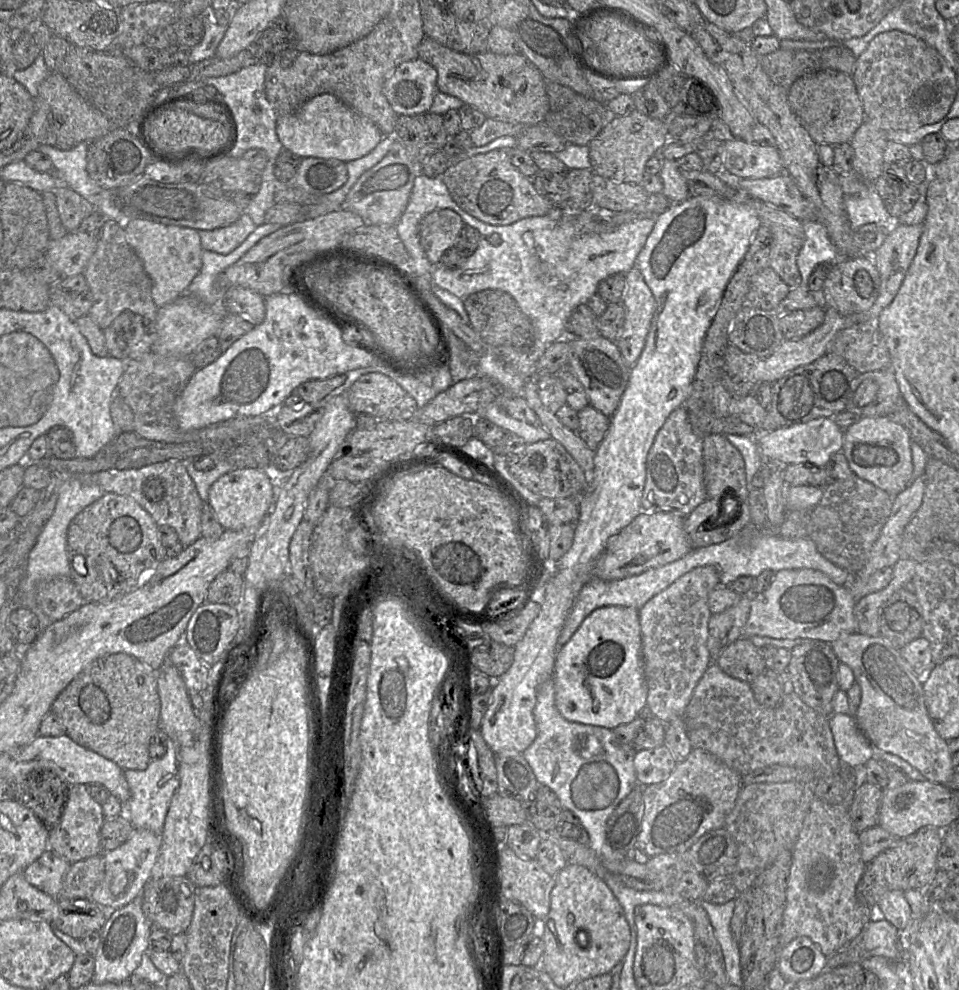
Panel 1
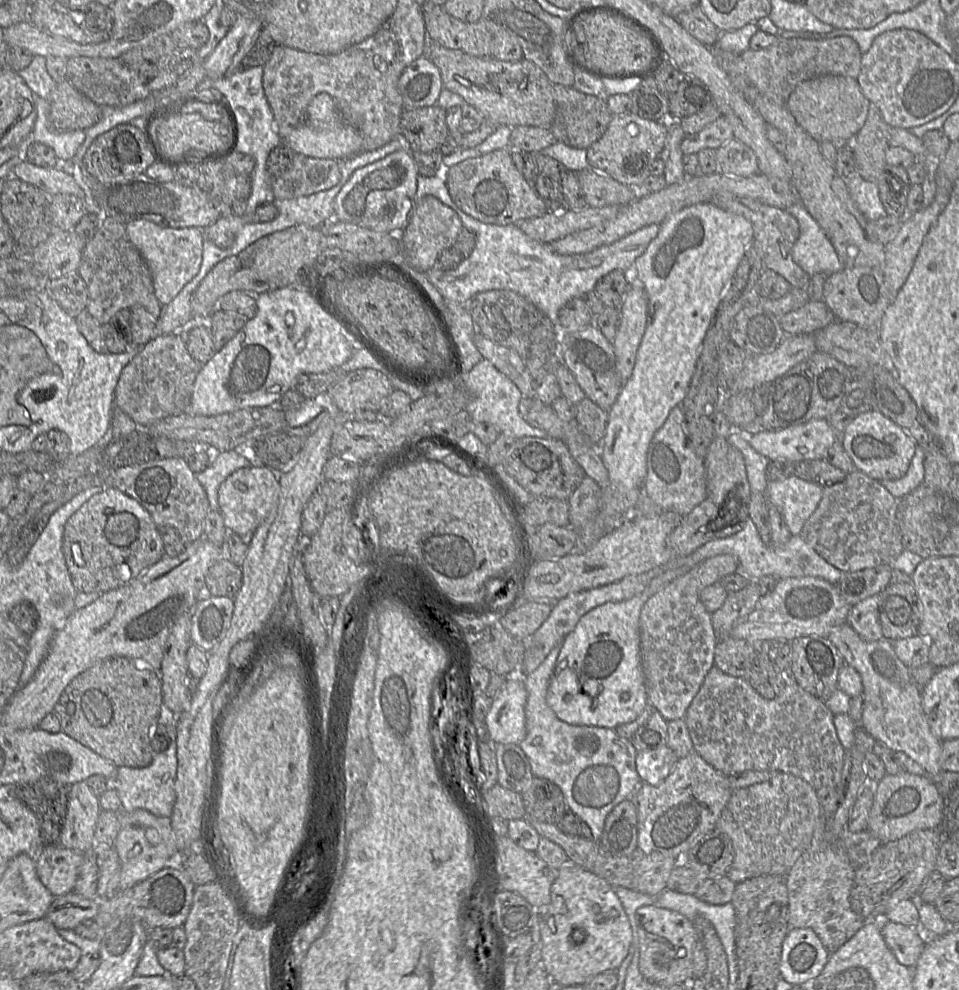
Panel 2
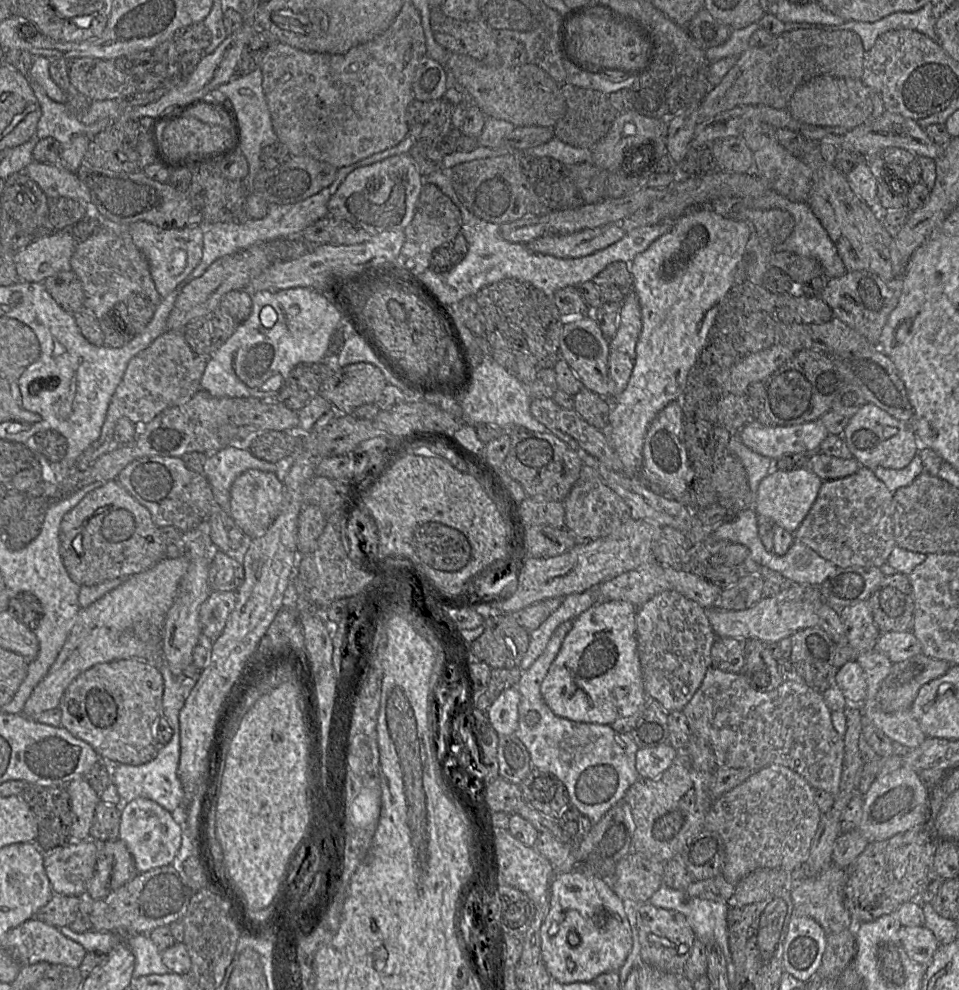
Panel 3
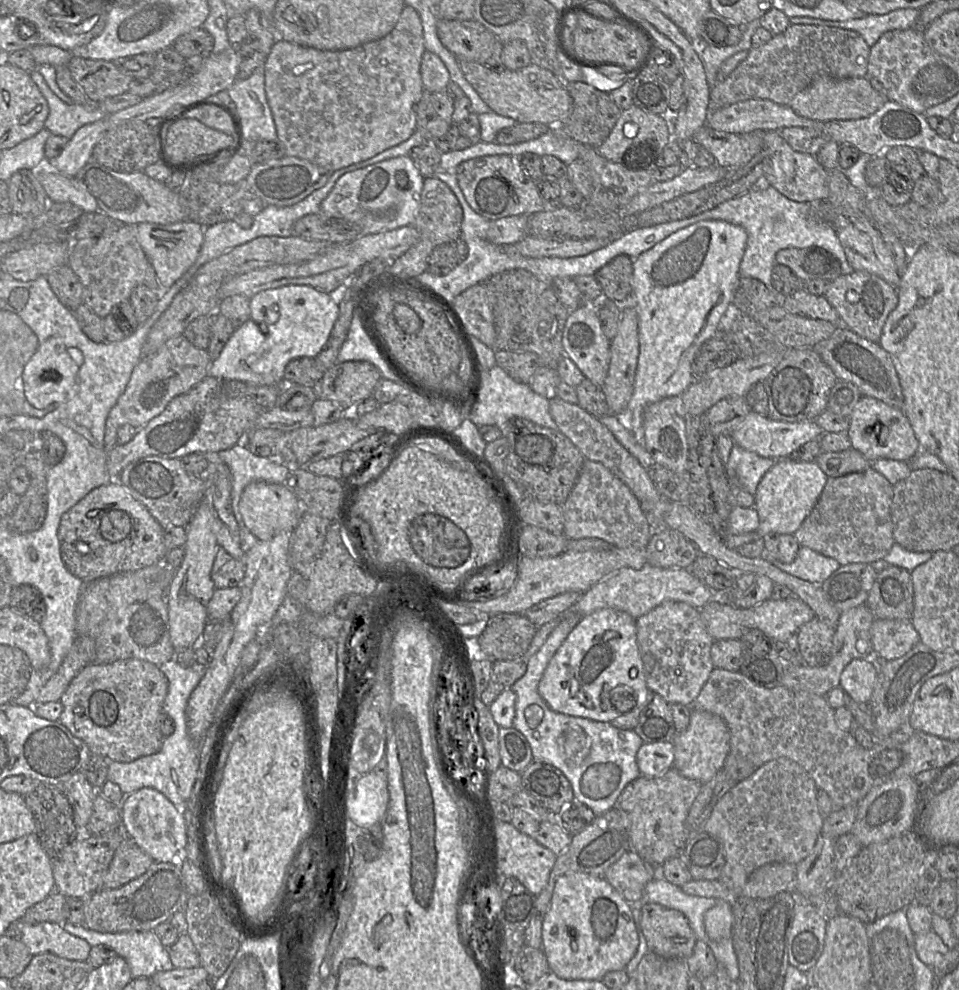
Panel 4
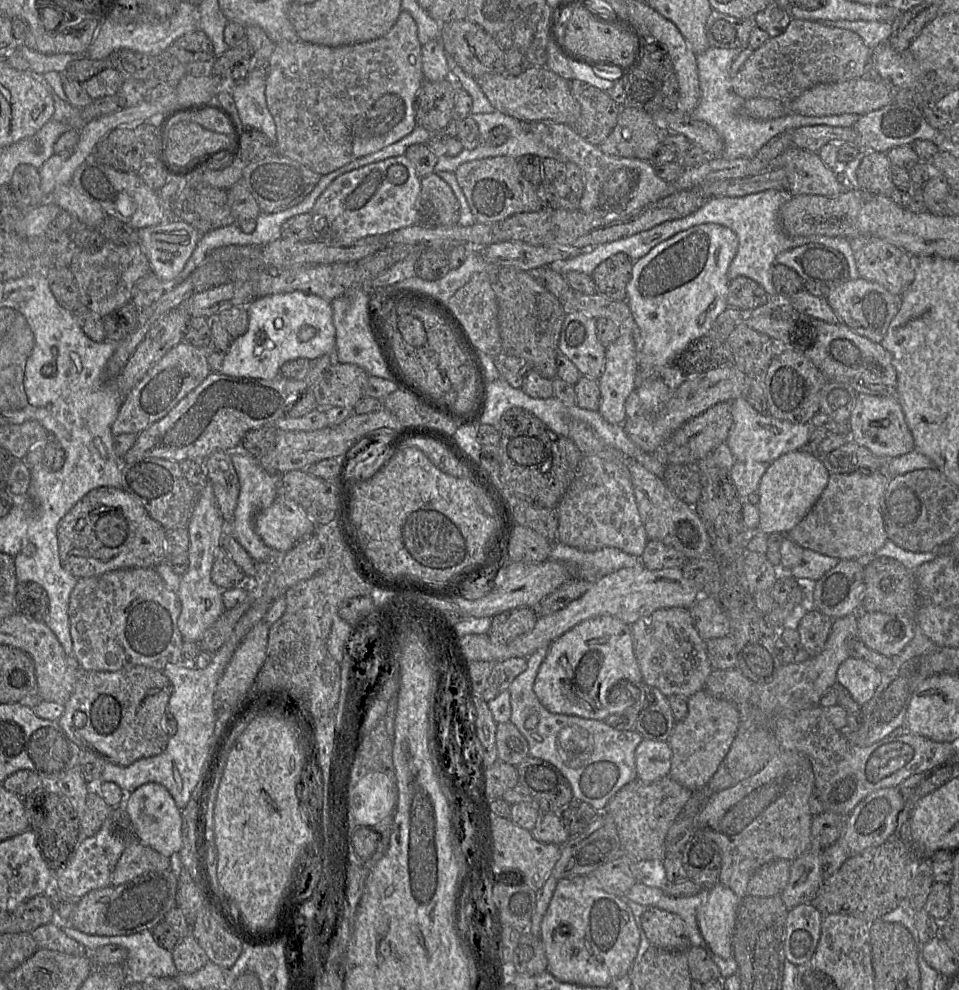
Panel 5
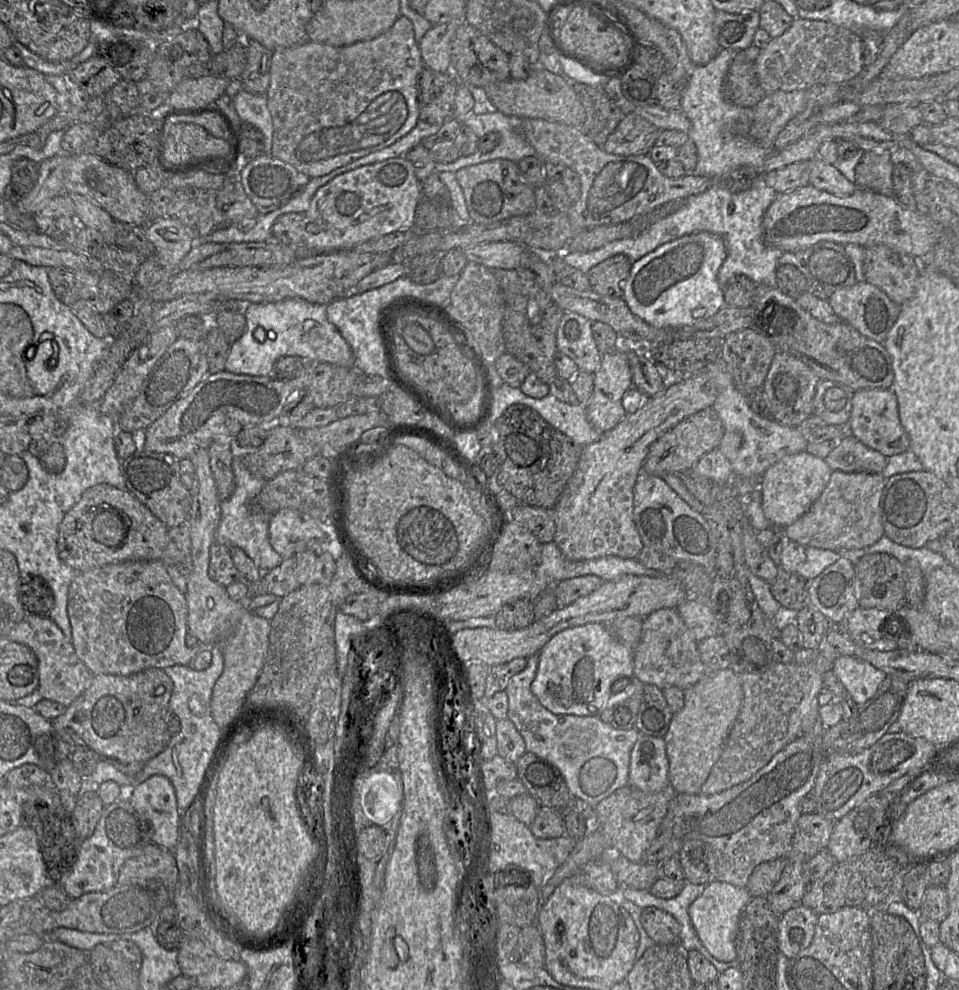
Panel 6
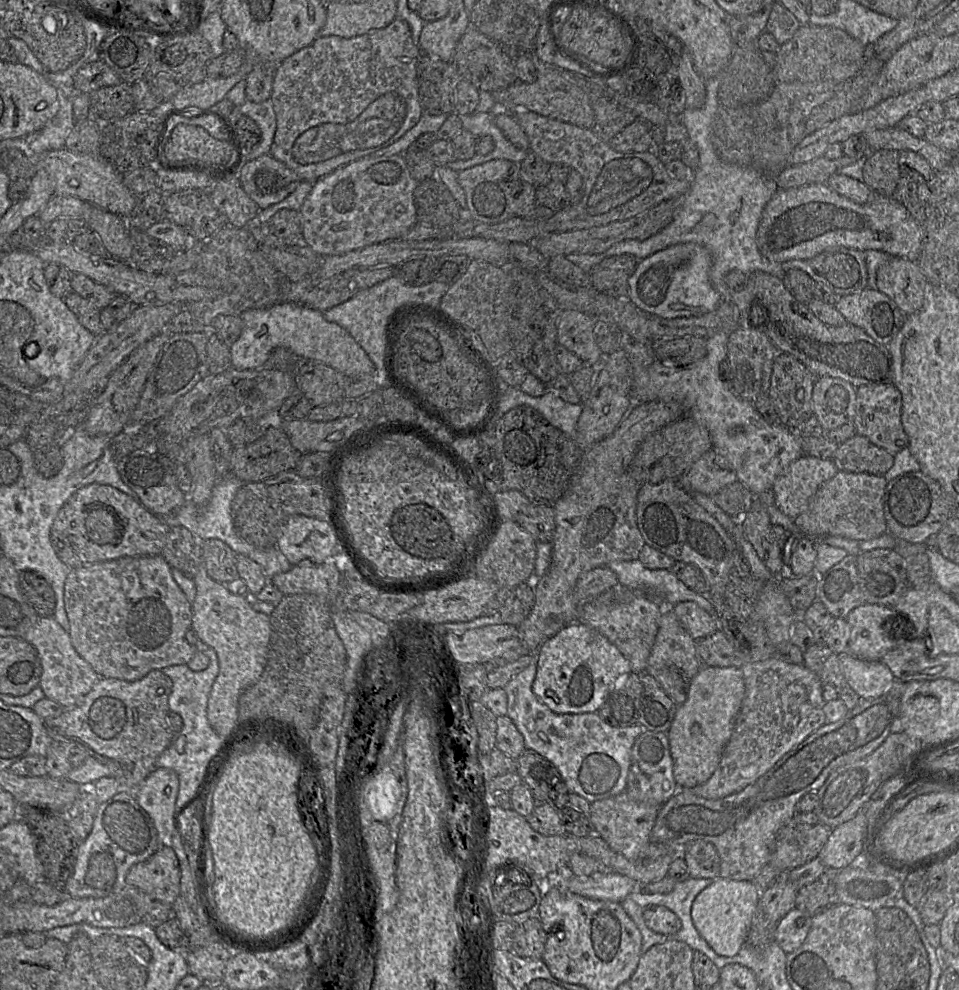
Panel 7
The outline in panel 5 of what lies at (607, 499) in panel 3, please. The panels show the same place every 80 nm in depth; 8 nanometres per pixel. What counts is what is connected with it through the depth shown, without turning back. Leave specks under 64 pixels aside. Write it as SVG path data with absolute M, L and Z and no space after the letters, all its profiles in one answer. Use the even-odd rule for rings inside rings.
M608 447L598 455L583 456L575 478L556 506L557 541L583 551L618 548L640 558L649 541L640 518L627 458Z

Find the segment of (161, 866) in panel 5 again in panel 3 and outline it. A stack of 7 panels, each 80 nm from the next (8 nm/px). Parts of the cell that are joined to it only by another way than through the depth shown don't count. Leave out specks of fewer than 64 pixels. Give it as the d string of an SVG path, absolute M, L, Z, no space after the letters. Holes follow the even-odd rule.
M117 838L97 844L96 867L86 891L89 901L104 899L138 874L133 857L124 841Z

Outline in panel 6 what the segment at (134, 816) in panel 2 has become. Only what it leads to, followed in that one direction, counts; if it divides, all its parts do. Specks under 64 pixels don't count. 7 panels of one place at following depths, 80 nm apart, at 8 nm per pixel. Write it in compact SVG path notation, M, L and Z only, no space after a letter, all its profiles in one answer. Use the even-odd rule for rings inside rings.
M153 775L133 789L129 802L152 827L152 843L173 851L180 835L182 812L177 807L175 789L171 781L163 775Z

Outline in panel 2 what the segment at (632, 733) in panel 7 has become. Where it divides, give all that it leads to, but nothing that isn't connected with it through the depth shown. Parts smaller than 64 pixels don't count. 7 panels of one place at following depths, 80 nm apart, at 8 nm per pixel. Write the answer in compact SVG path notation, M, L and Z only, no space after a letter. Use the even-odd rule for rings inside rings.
M660 569L627 575L619 581L596 588L569 593L556 601L548 618L526 640L526 650L520 665L527 701L525 705L526 737L519 744L529 759L533 775L548 779L561 789L567 808L591 829L593 840L599 841L605 820L622 801L632 798L641 779L636 769L638 751L632 742L607 727L572 725L560 720L546 701L546 694L561 642L591 609L606 602L619 602L643 592Z

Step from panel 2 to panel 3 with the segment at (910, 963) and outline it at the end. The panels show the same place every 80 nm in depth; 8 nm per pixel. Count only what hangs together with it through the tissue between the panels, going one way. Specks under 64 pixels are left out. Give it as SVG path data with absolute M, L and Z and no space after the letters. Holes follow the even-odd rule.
M902 926L899 930L899 939L907 956L926 967L931 963L940 945L934 934L925 926Z

